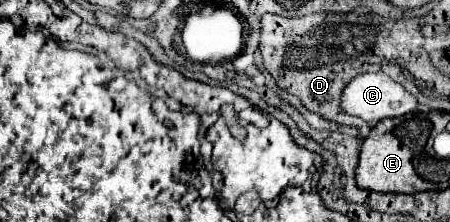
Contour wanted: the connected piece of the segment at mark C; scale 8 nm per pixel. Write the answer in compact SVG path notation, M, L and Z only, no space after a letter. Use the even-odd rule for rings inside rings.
M363 73L357 75L345 89L343 89L343 97L341 97L341 107L349 113L349 115L357 115L363 117L367 123L375 123L381 121L385 117L401 117L405 113L415 111L417 107L417 99L397 81L393 81L389 75L385 73Z

